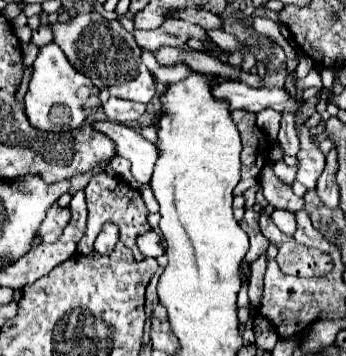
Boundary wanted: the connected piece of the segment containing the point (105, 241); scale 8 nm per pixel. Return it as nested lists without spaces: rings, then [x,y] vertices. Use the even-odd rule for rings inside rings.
[[[109,222],[103,224],[103,230],[95,240],[95,252],[99,252],[99,254],[111,252],[115,248],[117,240],[119,240],[119,228],[115,224],[109,224]]]

